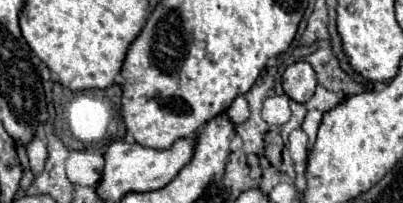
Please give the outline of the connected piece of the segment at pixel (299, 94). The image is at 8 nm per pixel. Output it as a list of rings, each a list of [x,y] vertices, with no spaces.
[[[296,62],[282,76],[284,92],[298,104],[306,104],[316,90],[316,72],[308,62]]]

